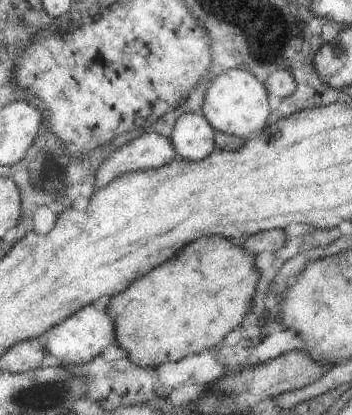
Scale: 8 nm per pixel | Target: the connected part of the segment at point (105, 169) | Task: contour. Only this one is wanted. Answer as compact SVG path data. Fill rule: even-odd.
M139 132L129 143L108 155L95 172L95 189L101 189L123 174L154 170L175 158L168 138L153 132Z

